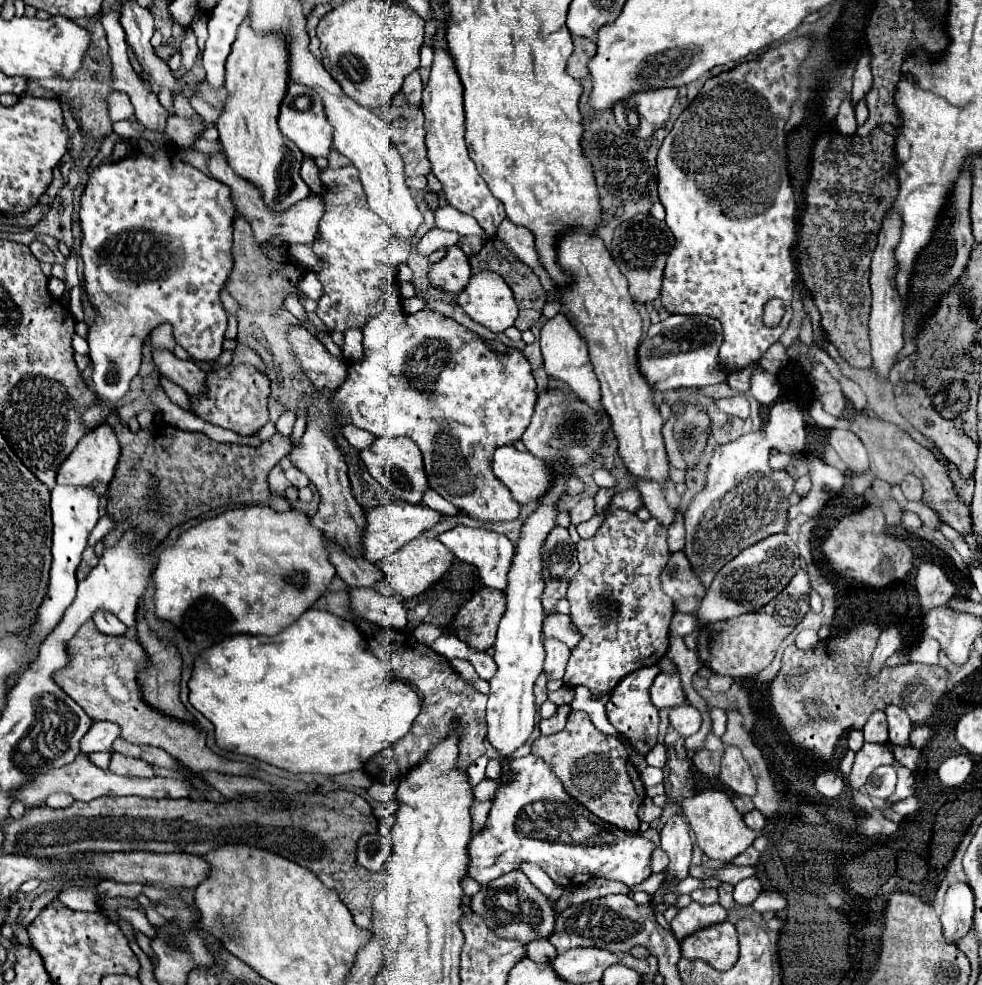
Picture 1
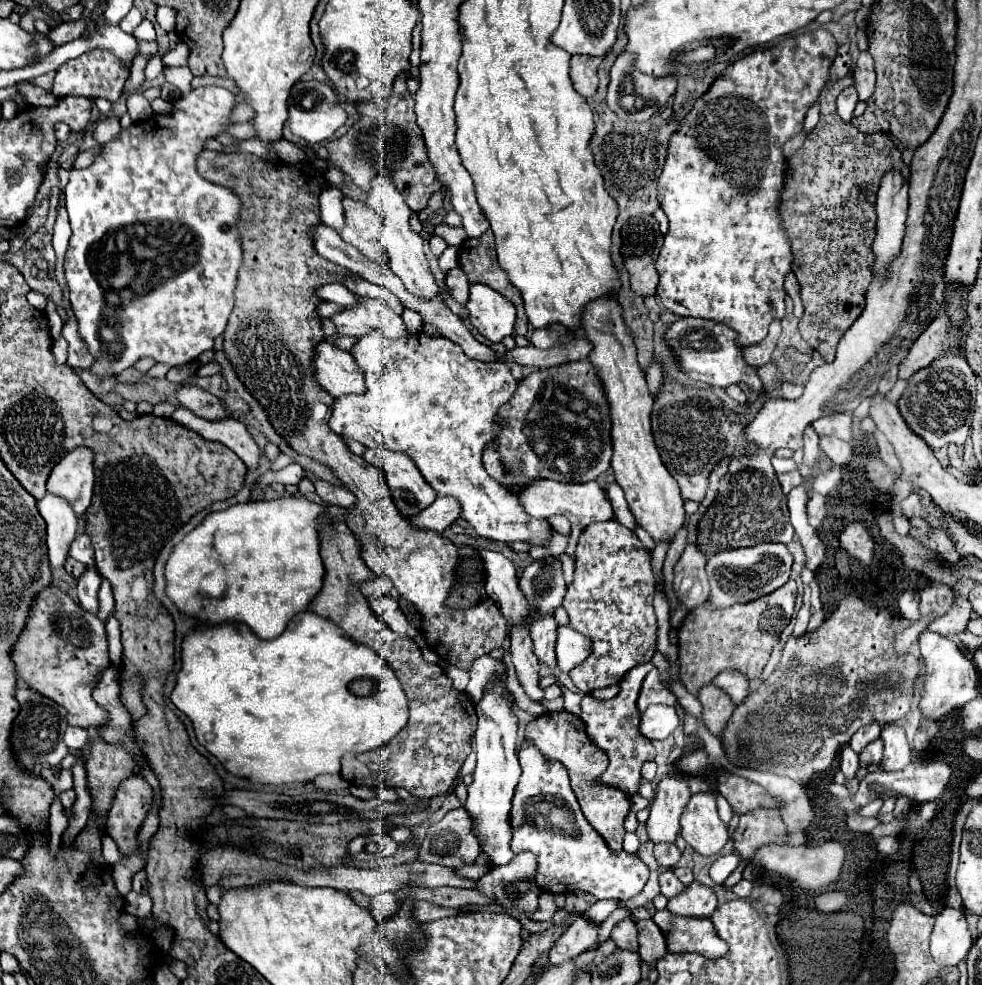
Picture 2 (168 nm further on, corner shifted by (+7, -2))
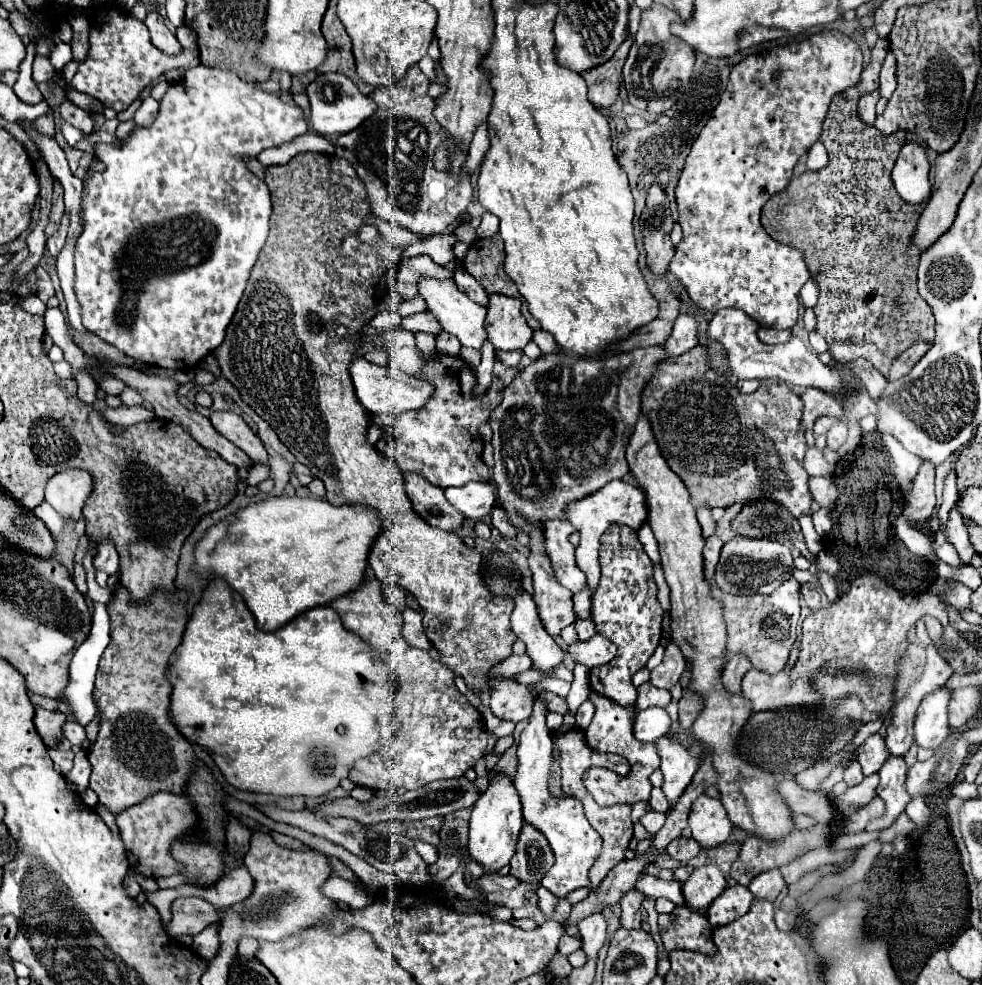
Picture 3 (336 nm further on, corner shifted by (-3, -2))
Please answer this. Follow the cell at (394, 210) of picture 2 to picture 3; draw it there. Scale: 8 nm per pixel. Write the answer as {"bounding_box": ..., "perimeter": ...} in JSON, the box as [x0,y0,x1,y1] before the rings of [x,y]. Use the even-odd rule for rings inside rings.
{"bounding_box":[418,278,488,350],"perimeter":[[[426,278],[426,280],[422,280],[418,284],[418,292],[424,296],[424,300],[428,302],[428,310],[438,316],[442,328],[448,334],[456,336],[462,346],[476,348],[476,350],[482,348],[482,344],[488,340],[488,334],[486,334],[486,328],[484,328],[484,318],[486,318],[486,308],[484,306],[472,302],[468,296],[458,292],[458,288],[456,288],[452,278],[448,278],[448,280]]]}

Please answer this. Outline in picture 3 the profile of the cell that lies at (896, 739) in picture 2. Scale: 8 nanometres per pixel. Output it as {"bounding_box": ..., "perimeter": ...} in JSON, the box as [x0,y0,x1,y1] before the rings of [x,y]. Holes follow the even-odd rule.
{"bounding_box":[868,756,910,830],"perimeter":[[[892,756],[892,760],[888,760],[888,764],[884,764],[884,768],[880,768],[878,774],[880,774],[880,784],[876,794],[884,800],[886,810],[884,810],[884,816],[880,816],[878,820],[874,820],[874,824],[868,826],[868,830],[890,828],[898,818],[898,814],[902,814],[906,804],[910,802],[910,794],[906,792],[906,786],[904,786],[906,782],[904,758]]]}

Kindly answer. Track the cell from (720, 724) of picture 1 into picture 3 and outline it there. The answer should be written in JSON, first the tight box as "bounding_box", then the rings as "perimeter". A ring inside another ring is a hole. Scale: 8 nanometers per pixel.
{"bounding_box":[636,682,670,710],"perimeter":[[[650,682],[638,686],[636,690],[638,690],[636,710],[646,710],[646,708],[650,708],[650,706],[660,706],[660,708],[664,708],[664,706],[670,702],[670,692],[668,692],[668,690],[660,690],[660,688],[652,686]]]}

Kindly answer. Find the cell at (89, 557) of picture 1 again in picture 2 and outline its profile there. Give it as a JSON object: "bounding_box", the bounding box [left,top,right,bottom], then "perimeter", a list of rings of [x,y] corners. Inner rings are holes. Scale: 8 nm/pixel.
{"bounding_box":[66,558,86,578],"perimeter":[[[68,558],[66,560],[66,572],[72,576],[72,578],[80,578],[84,572],[86,572],[86,564],[82,564],[82,562],[78,562],[78,560],[74,560],[74,558]]]}

